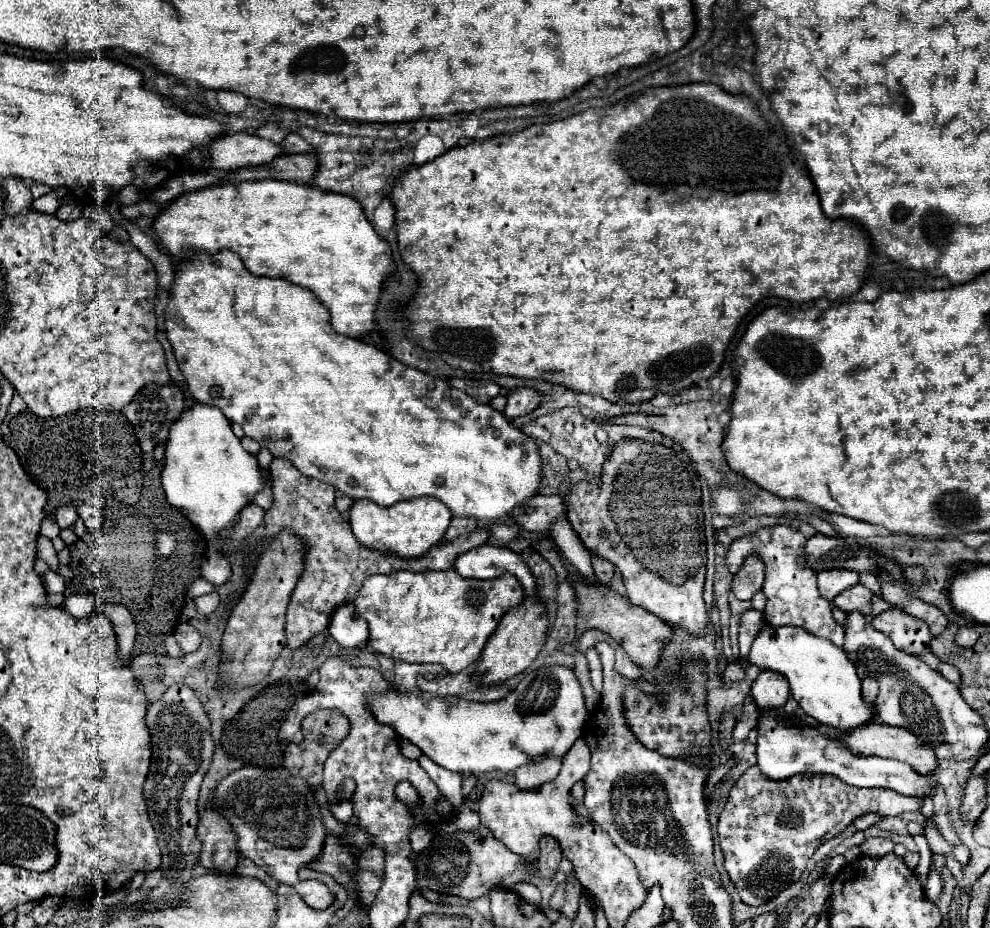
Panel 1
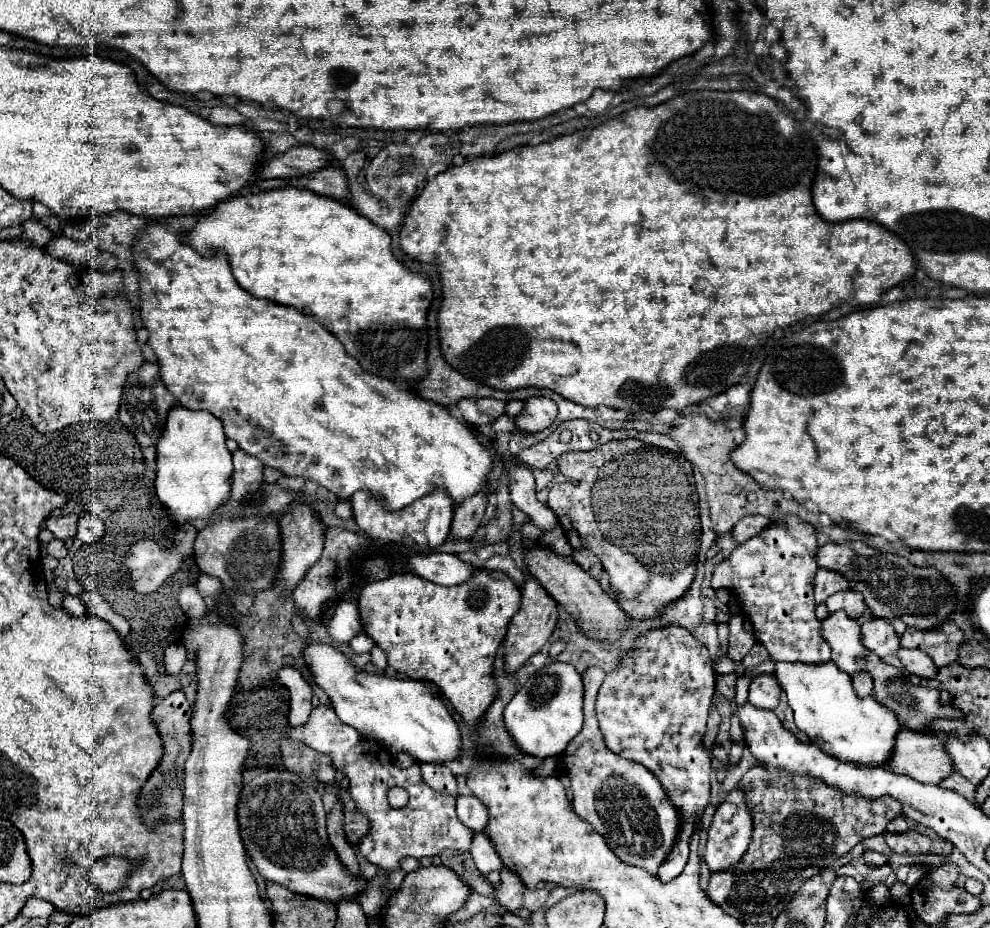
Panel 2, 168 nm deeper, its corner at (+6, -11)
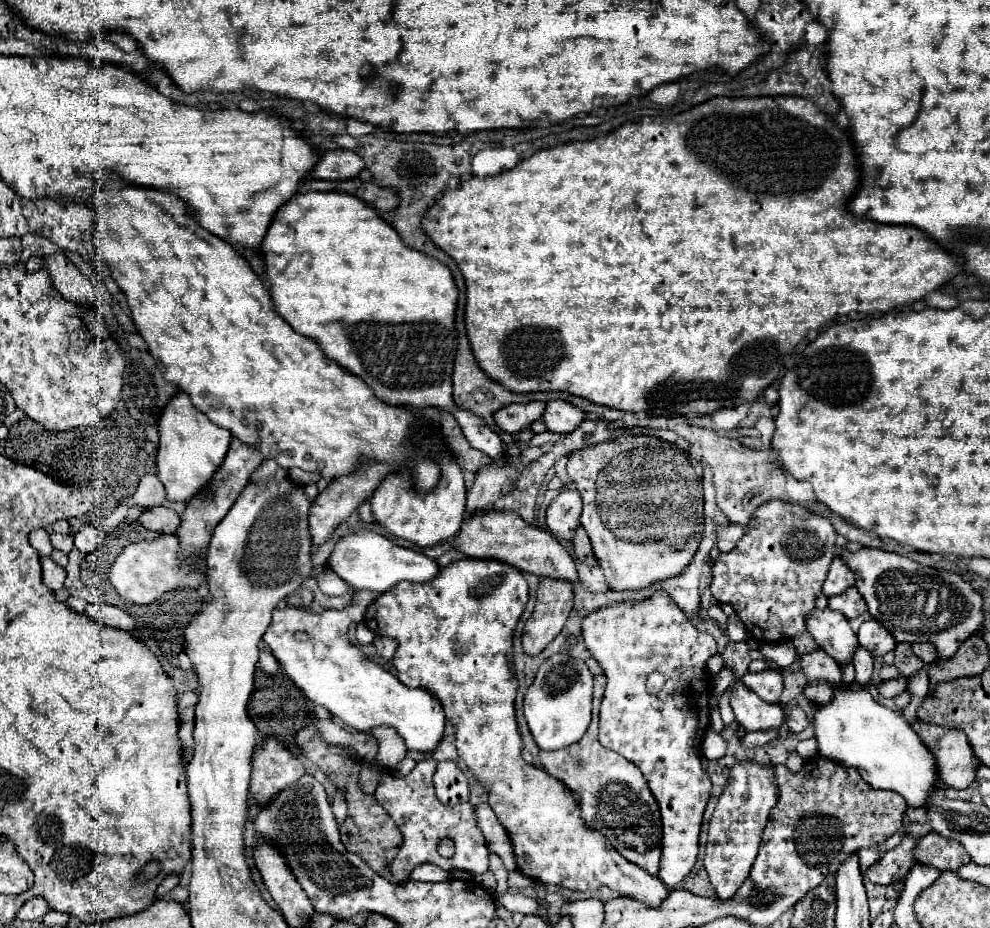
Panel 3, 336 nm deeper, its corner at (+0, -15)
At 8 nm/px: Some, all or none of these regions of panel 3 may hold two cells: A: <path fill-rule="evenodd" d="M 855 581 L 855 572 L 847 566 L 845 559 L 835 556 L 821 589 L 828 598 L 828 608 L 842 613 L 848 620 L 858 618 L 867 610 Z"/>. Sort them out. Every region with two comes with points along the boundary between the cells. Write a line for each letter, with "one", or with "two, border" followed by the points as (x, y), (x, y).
A: two, border (854, 586), (850, 586), (837, 594), (827, 597)

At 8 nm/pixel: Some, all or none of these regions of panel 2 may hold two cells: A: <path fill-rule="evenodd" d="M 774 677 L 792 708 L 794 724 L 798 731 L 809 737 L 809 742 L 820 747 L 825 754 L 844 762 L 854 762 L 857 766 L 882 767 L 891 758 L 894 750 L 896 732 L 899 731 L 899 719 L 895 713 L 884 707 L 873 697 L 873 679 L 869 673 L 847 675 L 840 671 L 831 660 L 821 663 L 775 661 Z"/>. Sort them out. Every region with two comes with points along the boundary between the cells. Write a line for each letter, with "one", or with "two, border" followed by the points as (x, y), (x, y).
A: two, border (852, 676), (852, 686), (857, 695), (861, 697), (869, 694), (872, 695)

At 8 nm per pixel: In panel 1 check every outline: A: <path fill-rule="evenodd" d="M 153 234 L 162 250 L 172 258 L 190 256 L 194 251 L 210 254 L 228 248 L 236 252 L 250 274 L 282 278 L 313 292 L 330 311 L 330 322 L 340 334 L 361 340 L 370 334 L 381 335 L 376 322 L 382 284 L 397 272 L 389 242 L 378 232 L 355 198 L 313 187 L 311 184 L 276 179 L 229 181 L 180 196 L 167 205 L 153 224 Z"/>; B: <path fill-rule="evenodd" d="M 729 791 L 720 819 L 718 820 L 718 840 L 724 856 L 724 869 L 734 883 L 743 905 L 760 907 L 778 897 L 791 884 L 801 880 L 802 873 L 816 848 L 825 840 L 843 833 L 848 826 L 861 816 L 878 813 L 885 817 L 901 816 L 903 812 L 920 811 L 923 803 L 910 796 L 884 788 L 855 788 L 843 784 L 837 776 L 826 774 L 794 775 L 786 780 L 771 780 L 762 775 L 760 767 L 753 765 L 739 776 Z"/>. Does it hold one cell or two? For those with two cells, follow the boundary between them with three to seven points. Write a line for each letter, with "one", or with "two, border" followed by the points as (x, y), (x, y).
A: one
B: one

